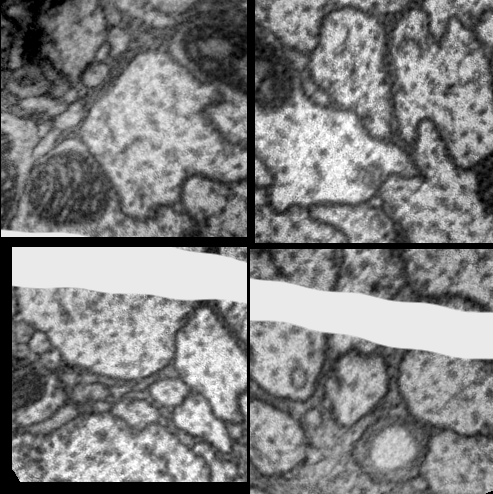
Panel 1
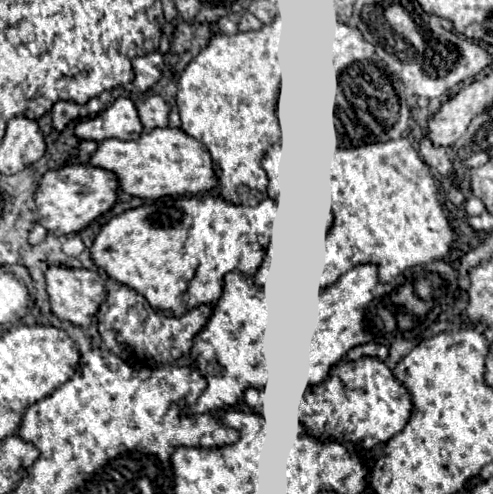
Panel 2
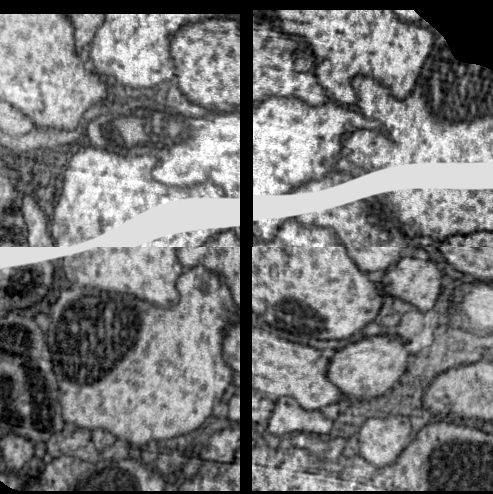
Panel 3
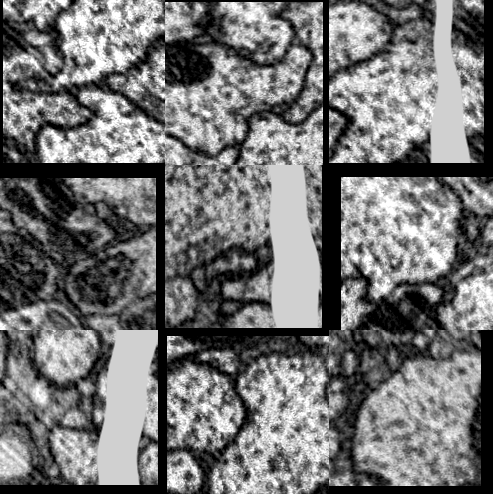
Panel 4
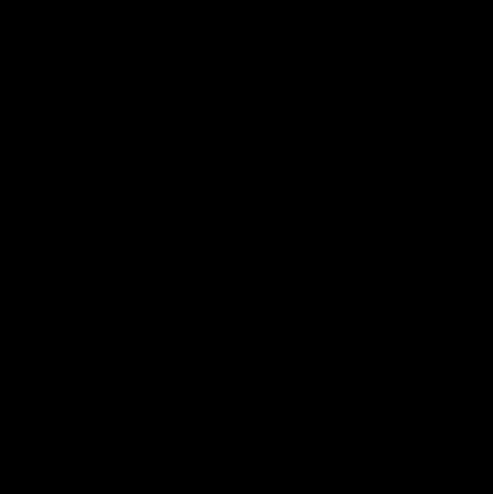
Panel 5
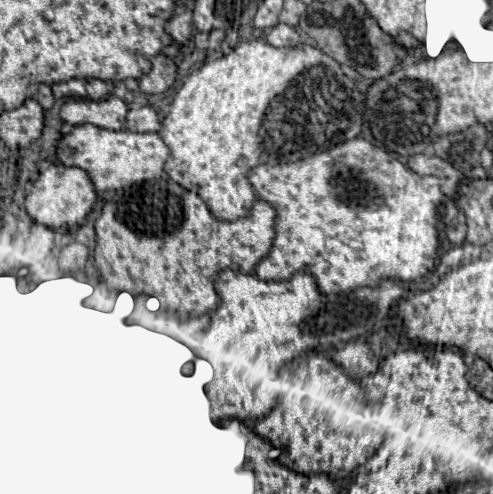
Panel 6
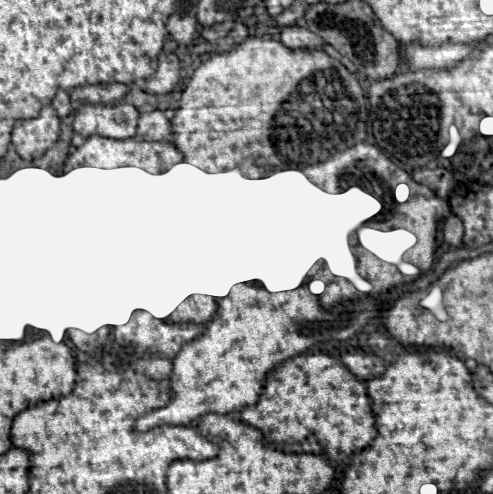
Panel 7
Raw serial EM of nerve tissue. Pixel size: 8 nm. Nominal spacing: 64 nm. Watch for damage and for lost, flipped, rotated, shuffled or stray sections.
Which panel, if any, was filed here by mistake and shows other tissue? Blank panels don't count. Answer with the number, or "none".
none

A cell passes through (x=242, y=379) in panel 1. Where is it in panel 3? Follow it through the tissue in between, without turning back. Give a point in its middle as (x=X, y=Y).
(x=278, y=367)

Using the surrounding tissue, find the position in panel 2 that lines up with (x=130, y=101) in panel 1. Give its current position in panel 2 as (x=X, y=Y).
(x=414, y=200)

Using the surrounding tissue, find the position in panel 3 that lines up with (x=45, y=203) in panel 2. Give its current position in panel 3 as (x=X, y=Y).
(x=387, y=370)

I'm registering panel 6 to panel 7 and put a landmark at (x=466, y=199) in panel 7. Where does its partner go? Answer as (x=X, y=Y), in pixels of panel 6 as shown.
(x=466, y=191)

